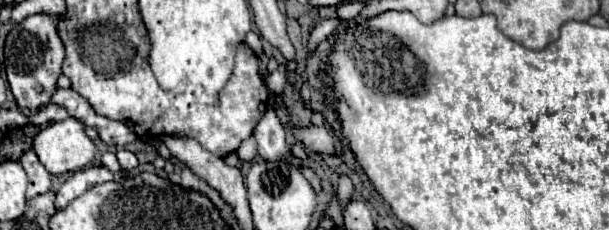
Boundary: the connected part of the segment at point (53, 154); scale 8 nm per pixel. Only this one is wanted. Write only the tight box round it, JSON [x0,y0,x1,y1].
[34,118,98,176]

